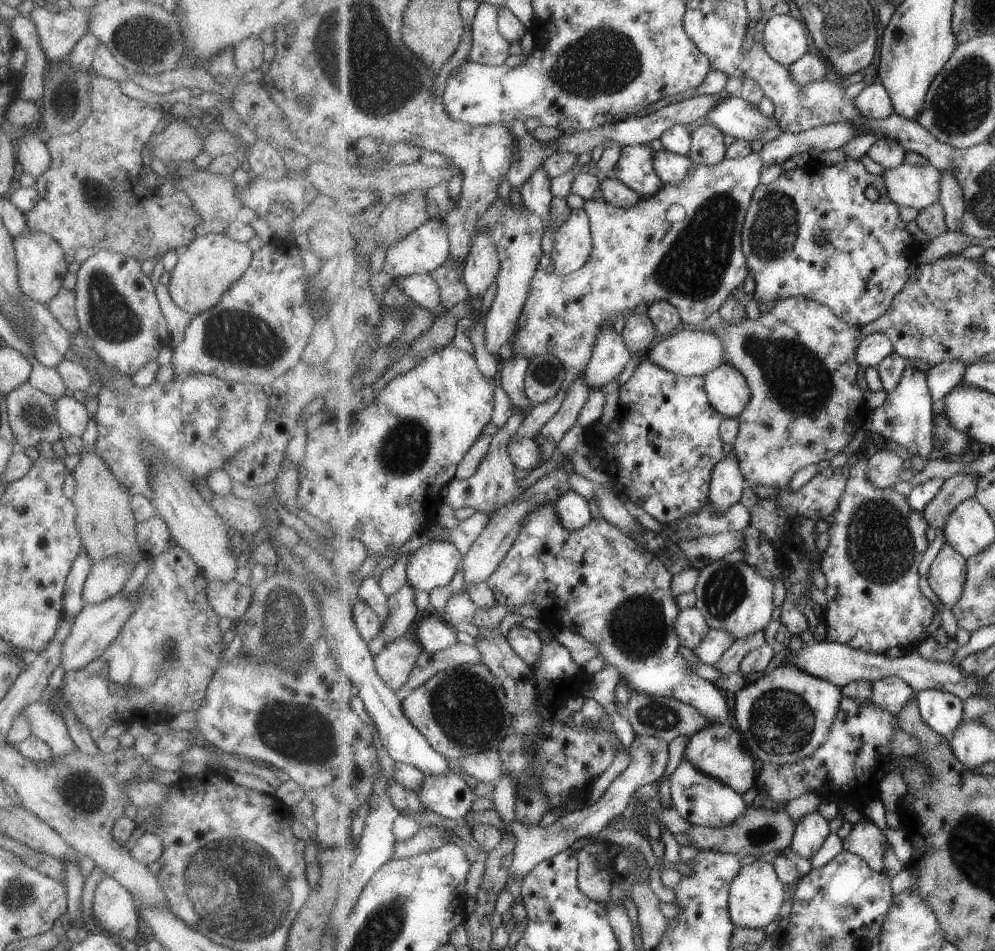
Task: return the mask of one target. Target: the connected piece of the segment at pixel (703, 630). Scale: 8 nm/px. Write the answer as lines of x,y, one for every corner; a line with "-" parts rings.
696,606
679,612
675,620
675,630
678,632
682,645
694,651
712,628
706,616

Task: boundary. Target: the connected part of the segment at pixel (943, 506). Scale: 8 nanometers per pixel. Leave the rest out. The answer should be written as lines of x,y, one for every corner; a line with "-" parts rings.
957,473
945,480
941,492
923,510
929,526
943,531
955,508
965,499
976,496
978,479
971,473

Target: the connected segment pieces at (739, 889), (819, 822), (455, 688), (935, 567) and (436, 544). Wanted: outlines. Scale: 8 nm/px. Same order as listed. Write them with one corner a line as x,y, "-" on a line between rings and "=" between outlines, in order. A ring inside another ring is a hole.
756,859
745,865
735,878
730,890
729,910
731,918
739,928
765,929
780,916
783,902
785,902
786,885
779,878
774,863
=
821,811
811,812
798,822
789,851
809,861
813,860
830,834
829,821
=
467,664
436,674
403,698
409,720
447,760
460,762
469,754
499,750
507,736
517,733
507,692
487,664
=
944,541
927,574
929,585
941,600
942,607
952,609
961,600
967,567
968,559
=
429,541
428,544
419,547
410,554
408,558
409,563
406,567
407,582
411,583
417,590
431,592
437,586
445,586
453,580
457,570
462,568
461,564
464,556
457,545
451,541

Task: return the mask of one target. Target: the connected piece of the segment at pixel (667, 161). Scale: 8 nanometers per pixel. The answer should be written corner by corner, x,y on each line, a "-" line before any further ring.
664,147
655,156
655,170
664,184
681,184
691,172
694,161
690,155
680,155

